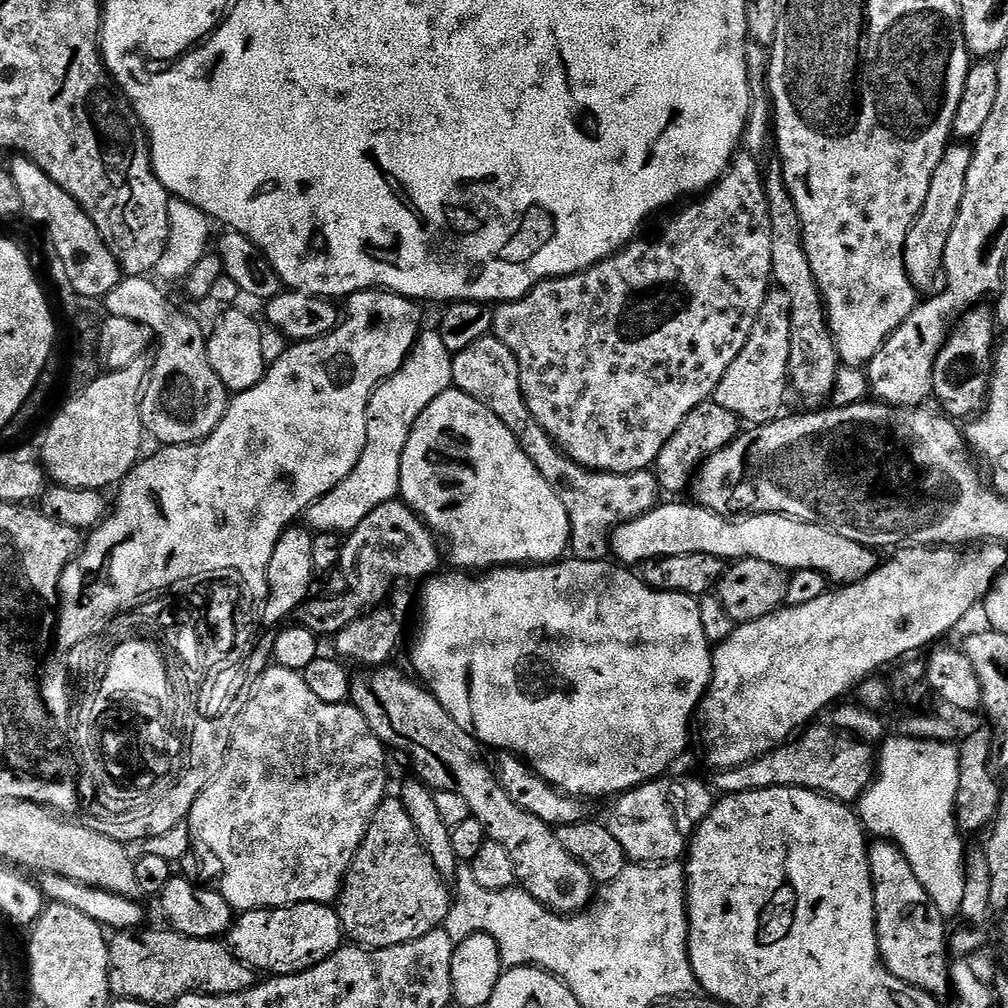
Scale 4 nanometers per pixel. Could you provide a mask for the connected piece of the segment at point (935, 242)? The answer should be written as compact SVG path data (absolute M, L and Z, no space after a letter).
M964 142L953 143L945 150L942 162L938 162L938 170L934 170L934 178L930 178L926 202L922 202L922 210L910 226L910 234L906 234L904 265L917 293L932 294L941 287L946 241L950 238L950 230L954 230L954 218L958 218L962 194L966 194L966 170L970 170L972 153L973 149Z

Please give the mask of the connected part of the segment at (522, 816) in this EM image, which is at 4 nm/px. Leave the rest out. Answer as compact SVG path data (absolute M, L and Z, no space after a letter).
M381 666L371 670L360 670L357 671L360 673L352 676L350 702L359 710L362 718L366 718L372 733L389 749L397 748L398 751L405 752L416 763L415 775L429 788L462 794L462 798L470 802L470 810L474 819L482 822L485 837L510 850L519 887L546 905L551 912L558 912L562 916L583 912L594 899L594 881L586 866L582 866L577 860L570 858L566 850L562 850L562 842L558 842L553 825L542 822L542 818L534 818L534 814L526 814L526 810L514 806L513 800L500 785L499 775L494 771L493 765L489 761L489 765L484 761L484 756L480 753L480 741L467 728L458 726L458 722L454 722L452 715L439 704L427 688L417 683L411 675L403 676L398 669L392 667Z

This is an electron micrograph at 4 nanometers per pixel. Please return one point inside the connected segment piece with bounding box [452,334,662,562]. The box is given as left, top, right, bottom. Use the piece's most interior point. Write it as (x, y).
(596, 502)

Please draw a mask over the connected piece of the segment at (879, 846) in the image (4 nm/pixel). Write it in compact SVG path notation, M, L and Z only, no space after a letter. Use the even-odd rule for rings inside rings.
M877 839L868 849L872 889L876 903L876 936L883 967L894 978L937 998L948 996L951 985L950 936L944 933L946 918L934 906L930 894L918 882L906 854L890 840Z

